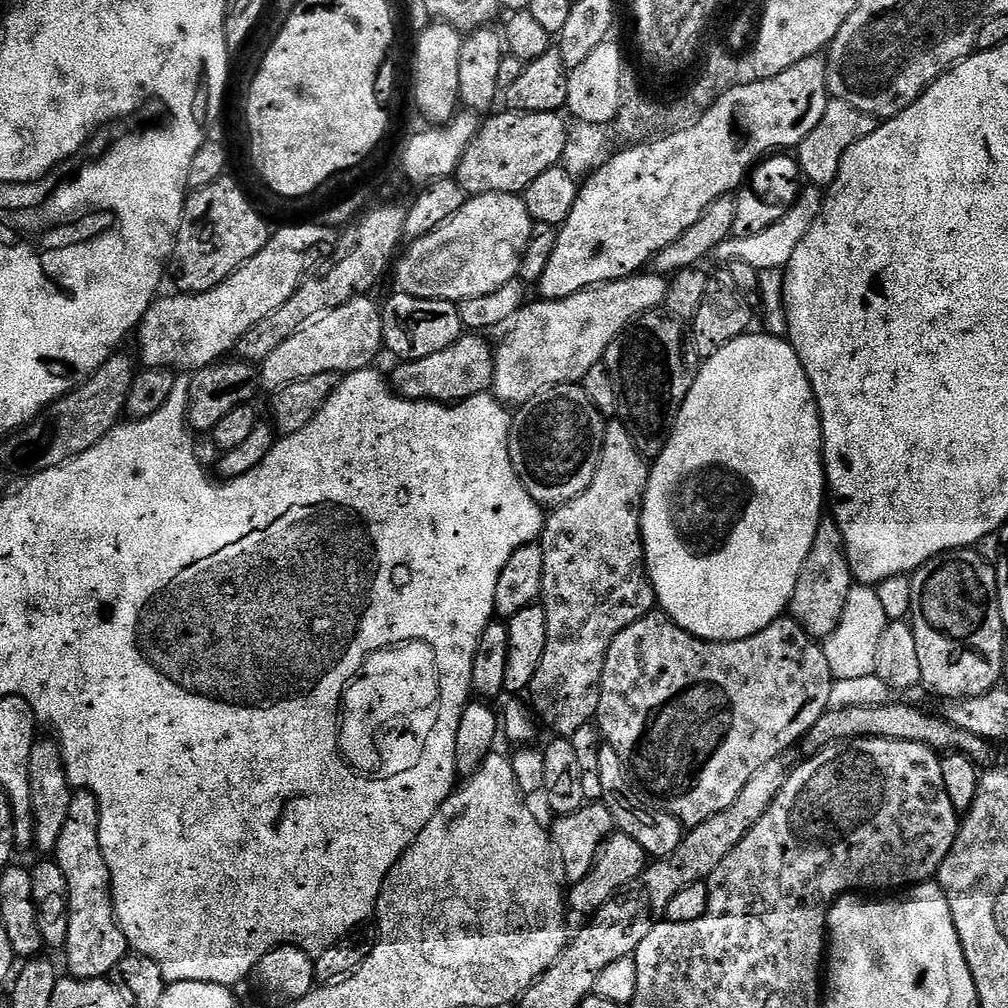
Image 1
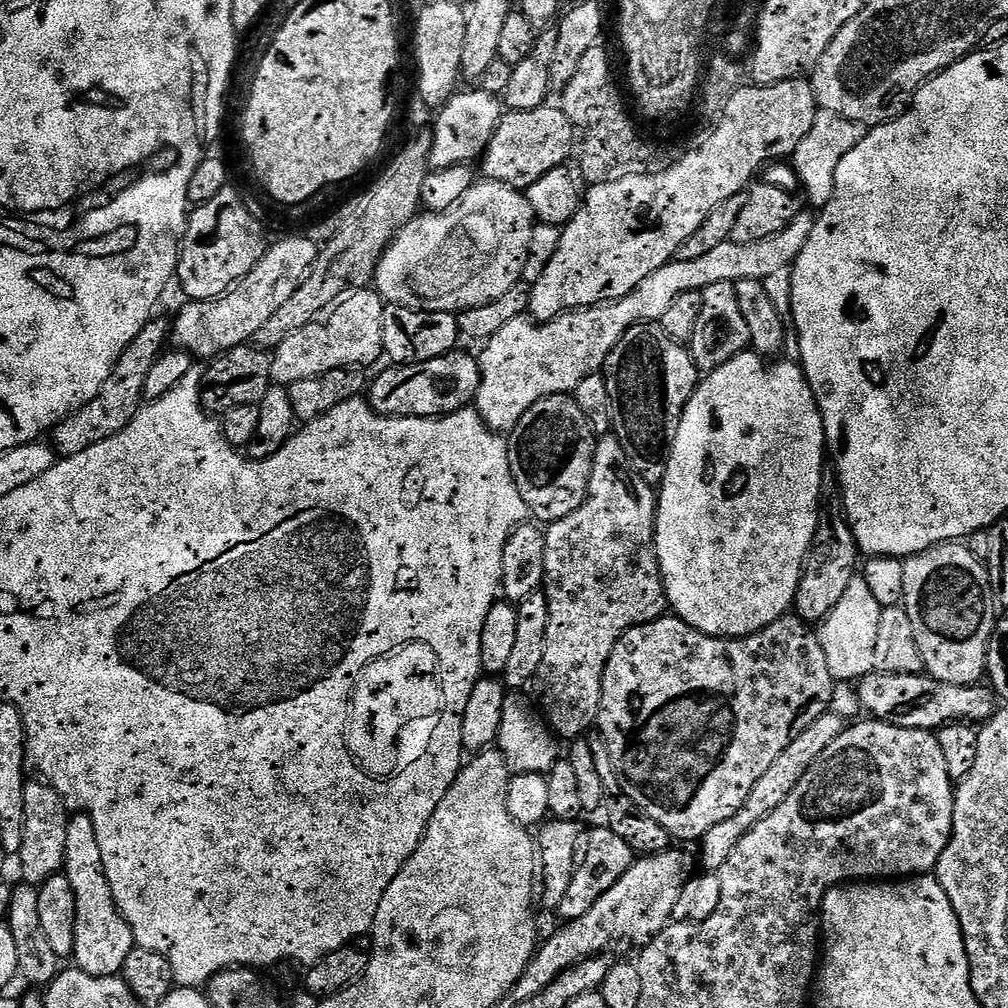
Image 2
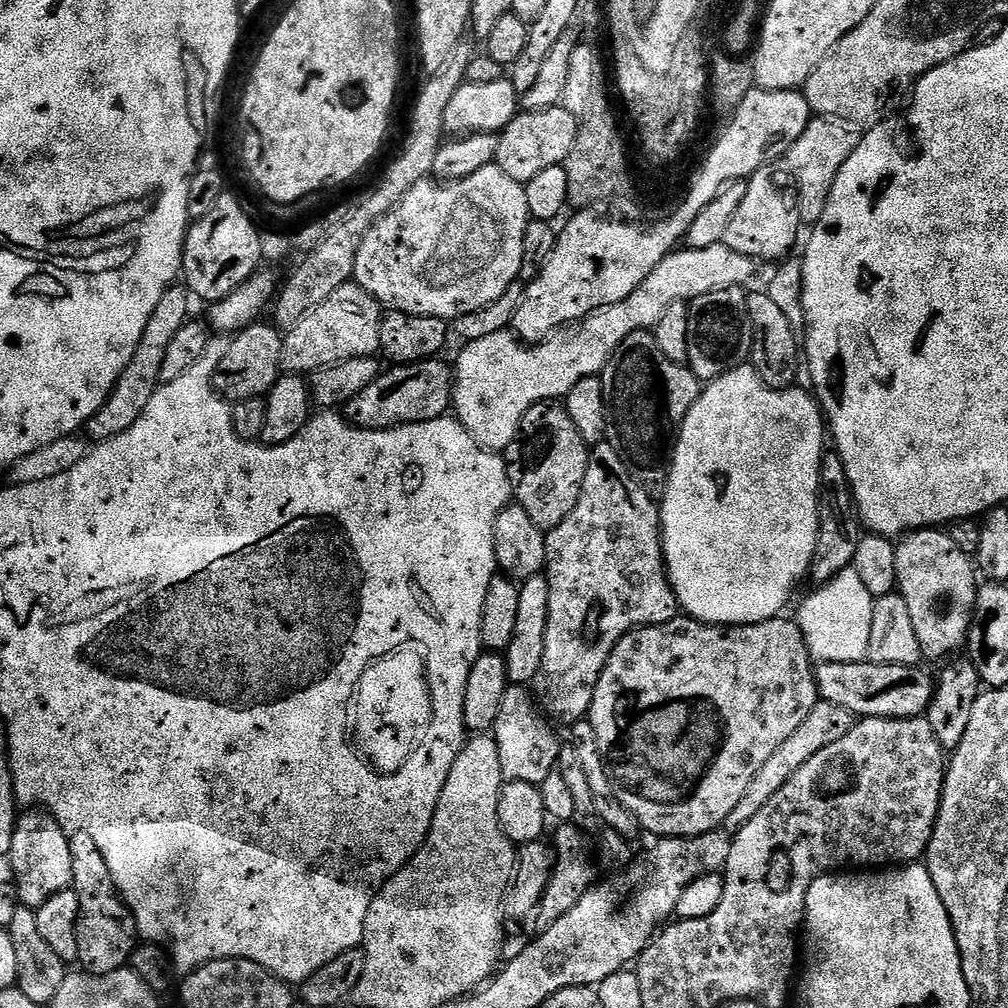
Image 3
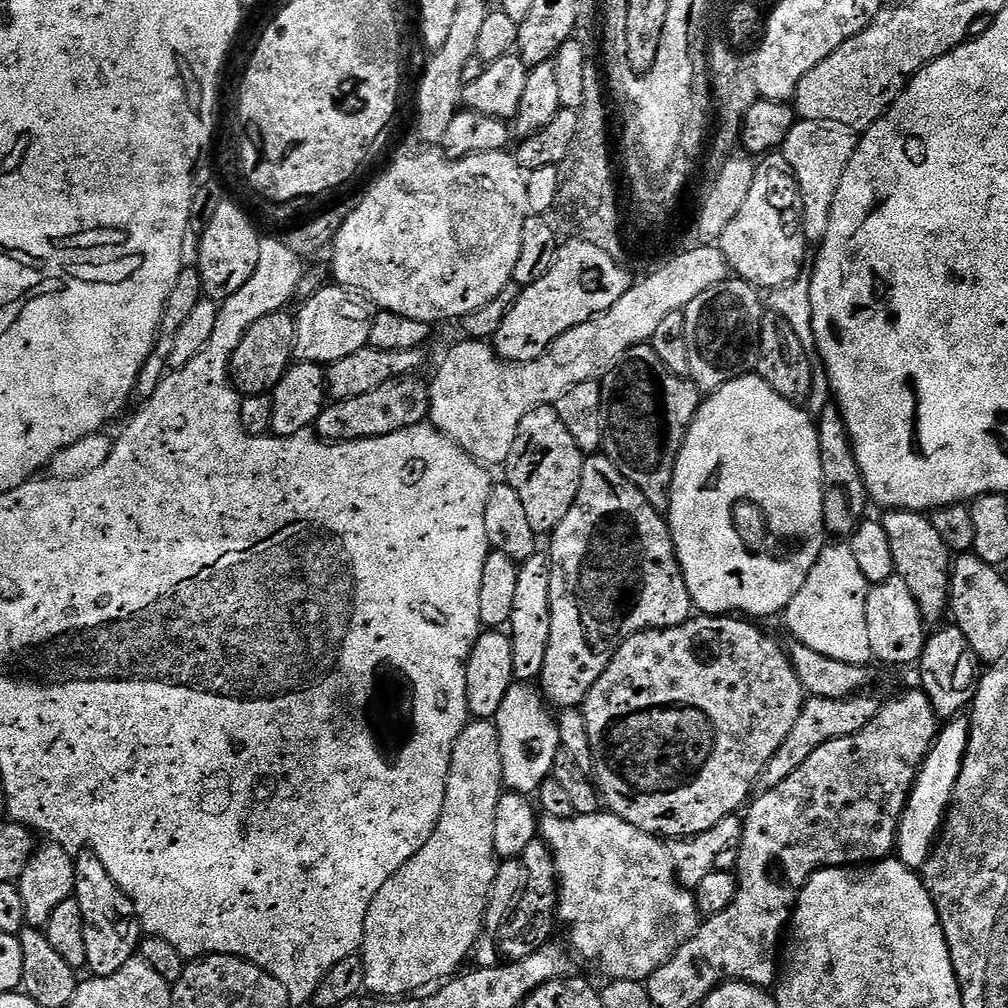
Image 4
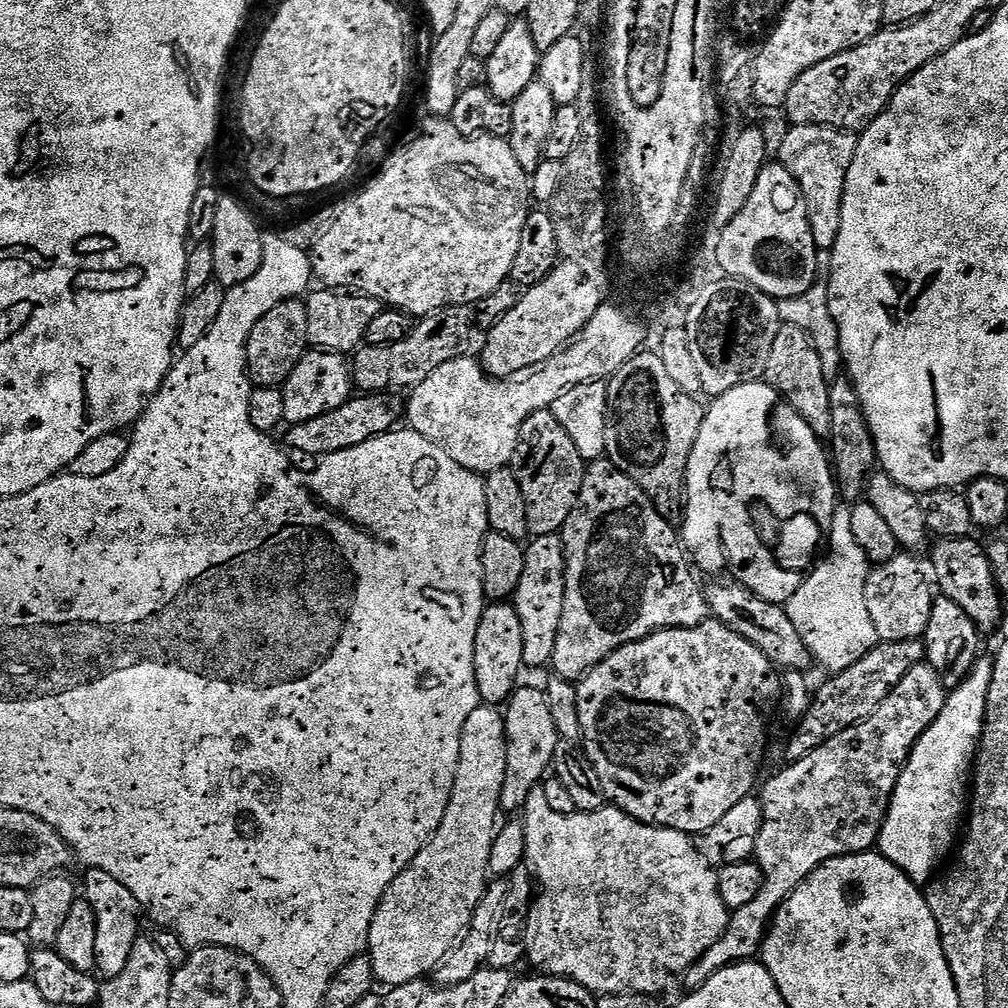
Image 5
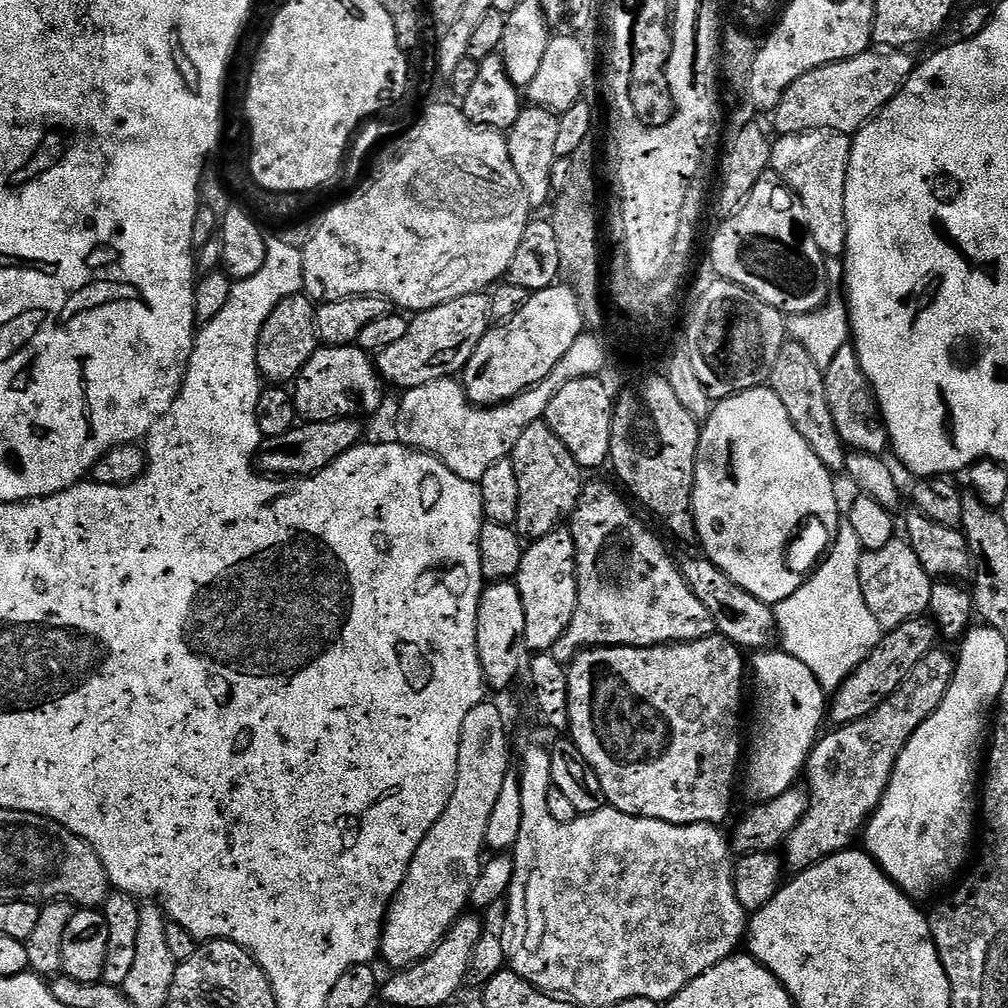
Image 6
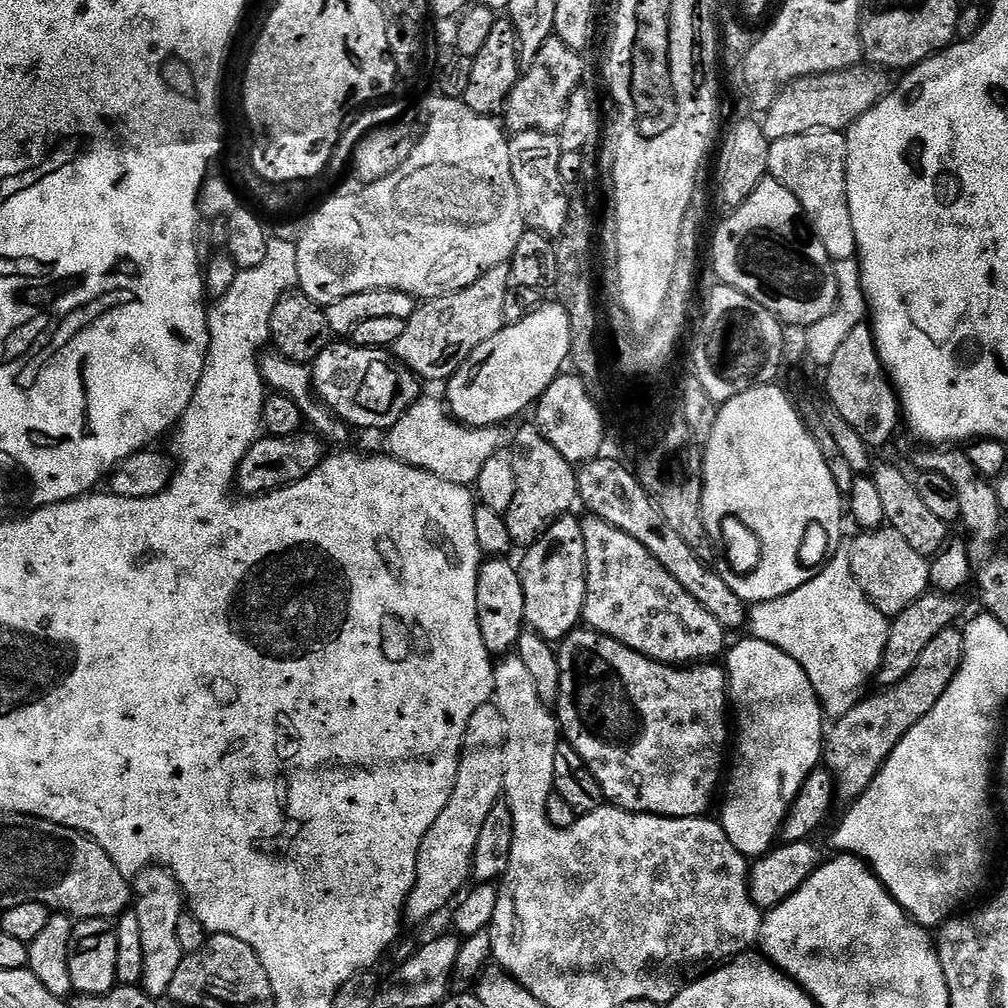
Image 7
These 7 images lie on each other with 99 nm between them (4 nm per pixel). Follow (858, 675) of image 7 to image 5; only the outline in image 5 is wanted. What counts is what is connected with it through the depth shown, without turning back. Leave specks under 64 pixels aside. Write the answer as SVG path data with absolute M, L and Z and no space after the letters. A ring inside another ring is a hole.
M837 507L832 523L826 528L828 553L824 561L821 564L819 561L801 579L800 588L786 605L790 622L794 622L794 630L802 634L802 642L806 642L813 661L821 664L828 674L854 666L858 658L862 658L878 643L874 622L870 622L870 613L866 611L866 577L870 565L866 554L862 554L862 546L858 546L854 539L851 517L851 507Z

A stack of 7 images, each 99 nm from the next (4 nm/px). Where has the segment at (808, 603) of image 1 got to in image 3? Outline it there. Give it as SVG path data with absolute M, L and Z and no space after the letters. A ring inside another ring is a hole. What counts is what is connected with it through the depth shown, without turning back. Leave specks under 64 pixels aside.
M835 450L825 451L820 463L820 529L818 530L818 546L814 550L814 558L810 569L810 580L813 580L813 585L828 584L838 574L842 574L847 568L852 567L854 554L858 554L858 542L861 535L860 511L856 509L856 500L852 497L852 488L848 485L846 470L842 466L842 458Z

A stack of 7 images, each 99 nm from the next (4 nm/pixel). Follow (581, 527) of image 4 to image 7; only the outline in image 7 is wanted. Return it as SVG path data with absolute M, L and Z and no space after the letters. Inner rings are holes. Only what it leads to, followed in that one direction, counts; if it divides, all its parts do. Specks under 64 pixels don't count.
M591 514L585 515L581 519L582 542L586 546L586 602L584 603L583 623L591 631L601 632L603 636L614 638L626 646L630 646L634 651L640 652L643 656L649 656L660 664L670 664L673 666L691 666L701 662L712 662L717 659L716 655L723 653L726 648L724 636L726 629L718 618L712 617L706 610L706 606L698 606L670 574L666 574L666 566L642 546L642 542L630 538L622 530L610 526L602 518Z

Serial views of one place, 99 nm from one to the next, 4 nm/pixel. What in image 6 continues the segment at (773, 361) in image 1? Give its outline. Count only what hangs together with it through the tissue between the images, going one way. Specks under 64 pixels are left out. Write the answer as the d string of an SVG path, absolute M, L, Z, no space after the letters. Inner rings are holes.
M771 387L751 388L719 401L703 421L696 455L692 519L699 547L704 547L703 555L712 560L718 570L732 577L742 590L751 592L754 598L773 606L781 604L790 598L794 590L804 585L805 573L818 560L812 549L816 544L815 538L800 528L808 516L817 516L828 534L835 533L840 527L842 504L840 508L836 501L836 484L832 480L835 480L833 473L818 462L814 450L806 446L806 438L794 430L794 422L790 422L786 406L778 402L778 394L774 394Z

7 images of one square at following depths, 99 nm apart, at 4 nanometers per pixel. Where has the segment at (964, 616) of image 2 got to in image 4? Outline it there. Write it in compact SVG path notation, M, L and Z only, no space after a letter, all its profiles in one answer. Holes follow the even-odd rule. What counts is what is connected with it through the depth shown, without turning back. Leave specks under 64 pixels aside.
M888 510L883 513L882 523L886 538L890 538L890 550L894 554L896 575L903 576L914 602L918 602L920 613L925 621L932 622L950 608L952 590L952 566L954 556L932 525L931 519L923 512L897 512Z

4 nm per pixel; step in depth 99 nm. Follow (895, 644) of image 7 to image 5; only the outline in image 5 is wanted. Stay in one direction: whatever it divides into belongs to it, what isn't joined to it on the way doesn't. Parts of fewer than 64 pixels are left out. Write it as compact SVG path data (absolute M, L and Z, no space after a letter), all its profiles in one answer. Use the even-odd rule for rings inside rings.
M923 639L890 644L880 642L862 658L858 658L858 662L854 662L854 666L829 675L828 681L817 692L815 689L804 715L795 721L796 733L789 738L788 745L784 748L785 761L801 760L806 758L806 754L814 754L814 750L818 750L818 746L822 746L830 738L842 734L842 730L850 730L855 724L861 724L863 720L870 718L870 714L874 714L874 710L878 710L878 706L882 706L882 702L886 702L890 690L894 690L894 686L898 686L898 682L902 682L902 678L906 678L906 674L910 674L913 666L922 663L925 663Z

